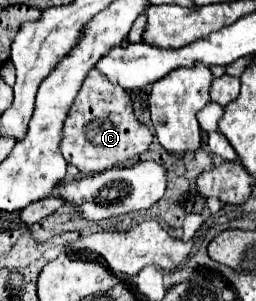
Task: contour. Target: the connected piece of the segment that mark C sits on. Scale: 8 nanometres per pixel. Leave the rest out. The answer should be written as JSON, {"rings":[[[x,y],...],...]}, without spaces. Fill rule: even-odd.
{"rings":[[[92,68],[70,108],[68,122],[64,126],[62,154],[66,162],[74,164],[80,172],[104,172],[112,166],[122,166],[124,162],[128,164],[134,156],[144,154],[152,140],[152,132],[134,116],[130,92],[110,84],[104,74]]]}

